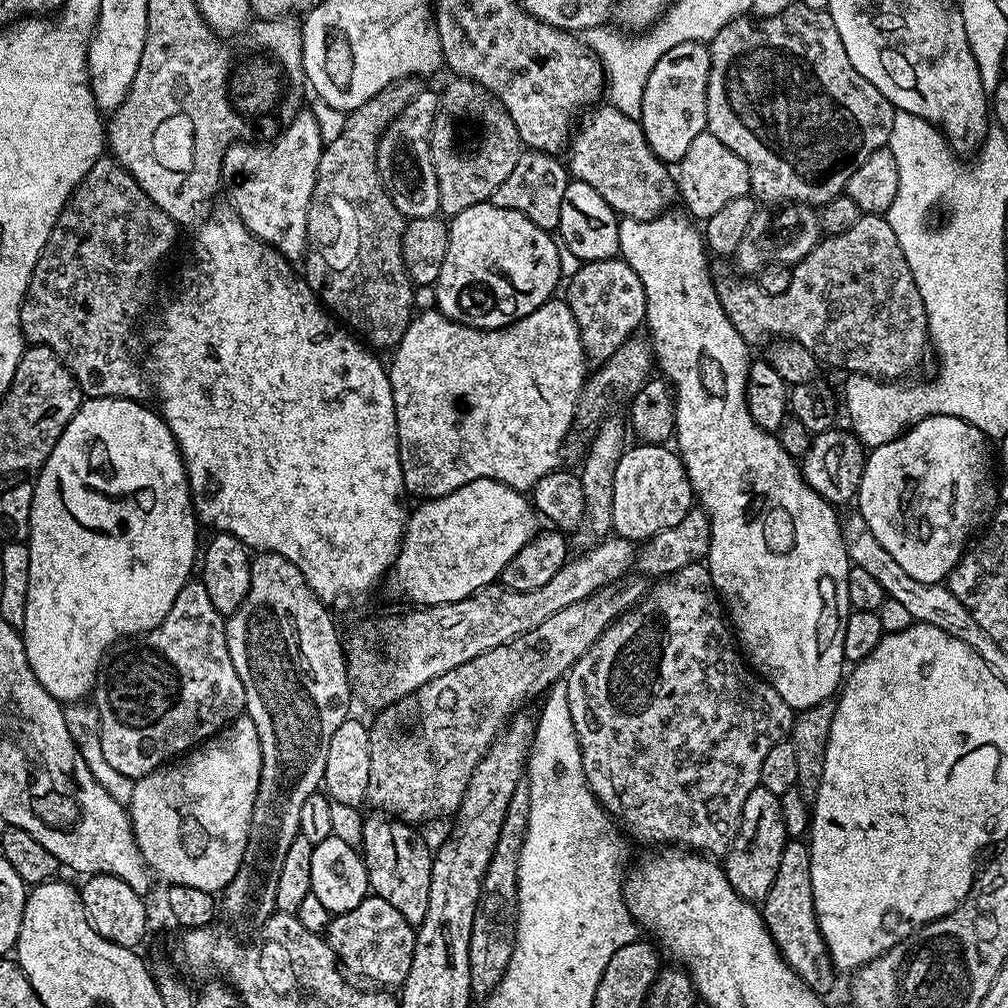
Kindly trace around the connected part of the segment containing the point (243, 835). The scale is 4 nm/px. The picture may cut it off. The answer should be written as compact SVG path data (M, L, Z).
M241 714L215 736L209 736L191 754L164 764L135 781L132 802L127 809L140 852L149 869L159 879L161 876L168 880L169 885L198 886L198 890L223 893L234 874L238 874L238 866L244 857L261 770L258 729L248 715Z

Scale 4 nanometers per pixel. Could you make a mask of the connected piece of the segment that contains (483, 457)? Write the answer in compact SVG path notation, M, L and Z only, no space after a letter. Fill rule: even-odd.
M567 299L547 300L545 304L538 306L538 310L526 314L526 318L515 320L514 323L507 324L505 328L495 328L494 330L472 328L466 322L446 318L439 310L421 311L419 314L413 315L412 321L408 323L406 334L402 334L392 355L394 355L392 364L389 363L387 369L396 411L398 450L402 462L405 493L413 492L414 495L420 496L416 498L445 496L478 478L497 480L506 486L517 488L522 493L527 493L546 473L557 471L559 464L556 463L561 463L564 439L568 437L574 410L580 401L580 392L584 388L584 381L590 375L590 364L584 355L578 324L574 322L574 314L570 314Z

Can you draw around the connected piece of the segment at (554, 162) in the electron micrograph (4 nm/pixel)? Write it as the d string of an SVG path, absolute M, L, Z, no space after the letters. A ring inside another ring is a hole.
M521 151L514 170L494 190L491 203L502 210L518 210L518 214L526 214L534 226L552 232L559 229L562 218L562 198L570 181L570 173L565 161L551 152ZM560 159L560 160L559 160Z

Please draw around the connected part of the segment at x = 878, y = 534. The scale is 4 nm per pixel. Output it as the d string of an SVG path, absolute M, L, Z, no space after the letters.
M931 416L903 432L896 440L886 442L867 453L864 473L860 479L860 491L856 493L855 498L855 503L860 504L858 515L866 522L866 526L870 526L874 538L878 538L878 542L882 542L882 546L886 546L886 550L890 550L890 558L894 558L894 562L898 562L898 566L902 566L902 570L906 570L906 574L910 574L910 578L918 578L918 582L926 582L927 584L947 581L954 566L958 566L958 562L963 558L970 541L991 521L998 507L998 480L994 475L993 457L992 460L988 457L988 444L990 444L989 437L962 418Z

